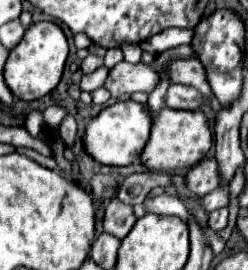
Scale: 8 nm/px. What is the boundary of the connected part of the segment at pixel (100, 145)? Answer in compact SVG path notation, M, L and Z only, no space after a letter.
M133 100L115 102L113 106L107 106L95 118L89 120L85 128L85 138L83 138L85 152L103 166L127 166L139 160L143 146L149 140L149 130L151 130L151 118L145 106Z

